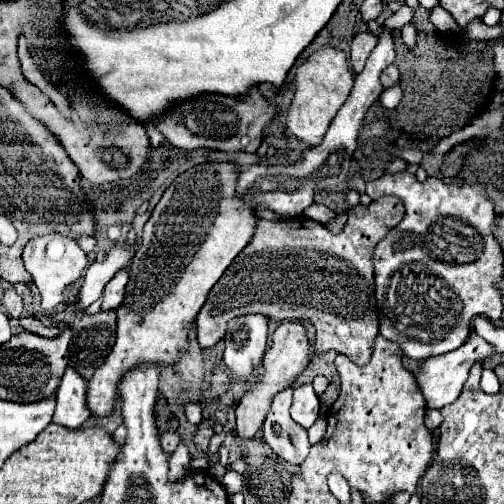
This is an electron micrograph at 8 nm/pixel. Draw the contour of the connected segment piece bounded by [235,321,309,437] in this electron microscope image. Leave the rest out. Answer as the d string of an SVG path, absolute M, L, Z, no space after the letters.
M285 321L283 327L277 327L273 331L271 345L269 345L269 349L267 349L263 358L263 375L251 387L251 391L247 391L241 397L241 403L235 409L237 433L241 437L253 437L259 431L259 427L263 425L265 415L269 411L273 395L279 393L281 389L285 389L307 365L309 365L309 339L307 339L305 327L299 321Z

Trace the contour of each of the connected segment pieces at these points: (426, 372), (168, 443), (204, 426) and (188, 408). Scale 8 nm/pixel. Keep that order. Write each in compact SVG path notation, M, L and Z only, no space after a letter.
M471 331L469 339L459 349L455 349L451 353L445 353L445 355L437 355L437 357L429 357L429 359L421 361L417 371L415 371L415 381L417 381L419 391L425 395L427 409L443 409L445 405L453 403L453 399L457 399L457 395L461 393L461 387L463 387L463 383L467 379L471 363L477 361L477 359L483 361L491 353L493 353L491 345L485 343L475 331Z
M165 429L165 433L161 435L161 445L167 453L173 453L175 447L179 443L179 433L177 431L171 431L171 429Z
M203 421L203 423L199 425L199 431L197 431L197 435L193 437L193 441L195 441L195 445L197 445L199 449L207 449L211 435L213 435L211 423L209 423L209 421Z
M189 403L189 405L185 405L185 415L187 415L191 425L199 425L203 421L203 417L201 417L201 403Z

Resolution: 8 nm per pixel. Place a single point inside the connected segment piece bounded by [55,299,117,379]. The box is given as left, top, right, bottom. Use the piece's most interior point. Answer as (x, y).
(93, 335)

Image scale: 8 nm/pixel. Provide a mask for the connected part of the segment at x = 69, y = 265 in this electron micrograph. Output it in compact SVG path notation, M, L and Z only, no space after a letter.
M49 233L49 235L41 235L41 237L33 237L25 249L23 249L23 263L25 269L29 271L29 275L33 277L33 283L37 285L39 293L41 293L41 309L53 309L61 303L63 299L63 289L77 281L81 271L87 265L87 255L85 251L79 247L79 243L75 239L69 239L65 235L57 235L57 233Z

